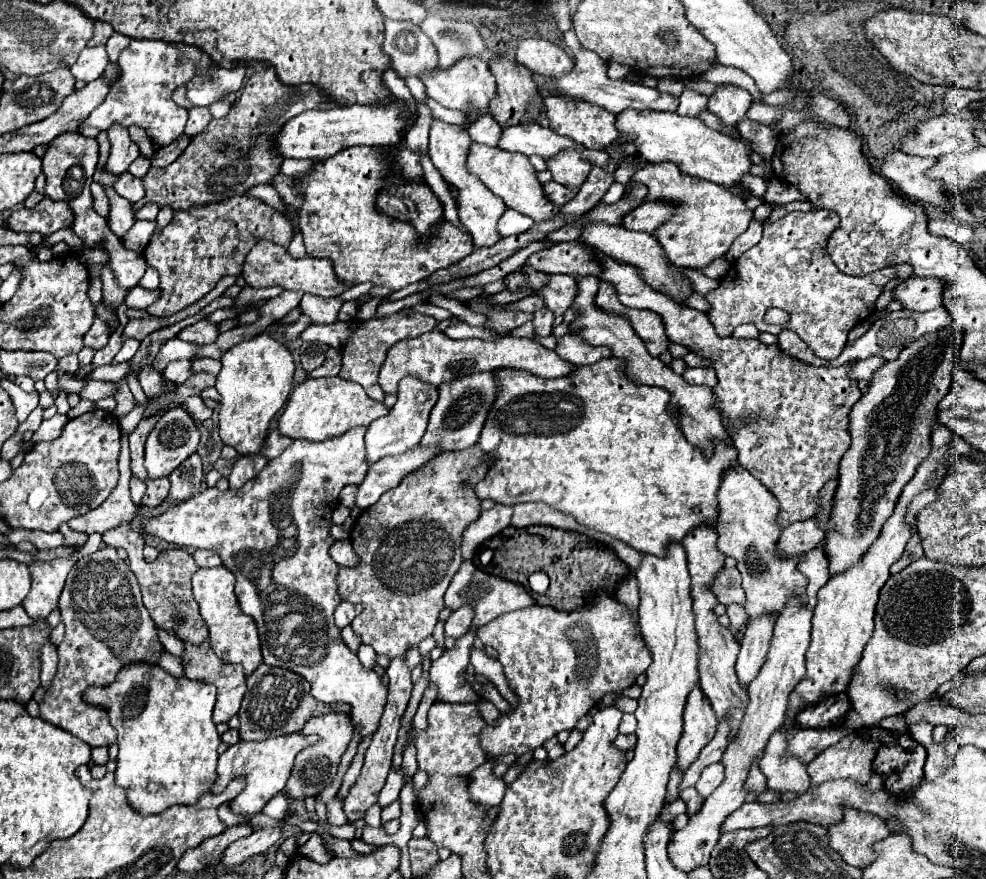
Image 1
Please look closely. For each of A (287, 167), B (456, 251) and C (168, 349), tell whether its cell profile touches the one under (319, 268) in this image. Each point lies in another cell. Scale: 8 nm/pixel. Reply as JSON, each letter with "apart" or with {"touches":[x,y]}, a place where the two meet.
{"A":"apart","B":{"touches":[332,267]},"C":"apart"}

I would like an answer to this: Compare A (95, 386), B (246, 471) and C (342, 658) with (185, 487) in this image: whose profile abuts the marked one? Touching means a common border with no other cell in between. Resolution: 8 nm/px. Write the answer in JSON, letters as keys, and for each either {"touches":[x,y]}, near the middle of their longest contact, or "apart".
{"A":"apart","B":"apart","C":{"touches":[190,497]}}

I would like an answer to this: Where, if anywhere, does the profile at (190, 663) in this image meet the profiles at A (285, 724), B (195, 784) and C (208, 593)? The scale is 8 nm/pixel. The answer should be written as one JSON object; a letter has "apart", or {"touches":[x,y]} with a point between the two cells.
{"A":{"touches":[243,695]},"B":{"touches":[216,693]},"C":{"touches":[225,660]}}

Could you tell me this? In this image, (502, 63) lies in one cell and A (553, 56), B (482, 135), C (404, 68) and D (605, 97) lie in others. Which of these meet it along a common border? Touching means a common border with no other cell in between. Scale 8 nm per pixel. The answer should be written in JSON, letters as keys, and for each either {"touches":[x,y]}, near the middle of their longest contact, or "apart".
{"A":{"touches":[525,66]},"B":{"touches":[494,119]},"C":"apart","D":{"touches":[538,89]}}

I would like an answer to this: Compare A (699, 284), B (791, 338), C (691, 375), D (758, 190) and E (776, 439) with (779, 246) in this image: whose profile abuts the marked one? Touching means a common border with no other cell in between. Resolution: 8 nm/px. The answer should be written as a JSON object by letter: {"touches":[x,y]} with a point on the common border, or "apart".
{"A":{"touches":[712,289]},"B":{"touches":[807,344]},"C":"apart","D":"apart","E":{"touches":[714,328]}}

